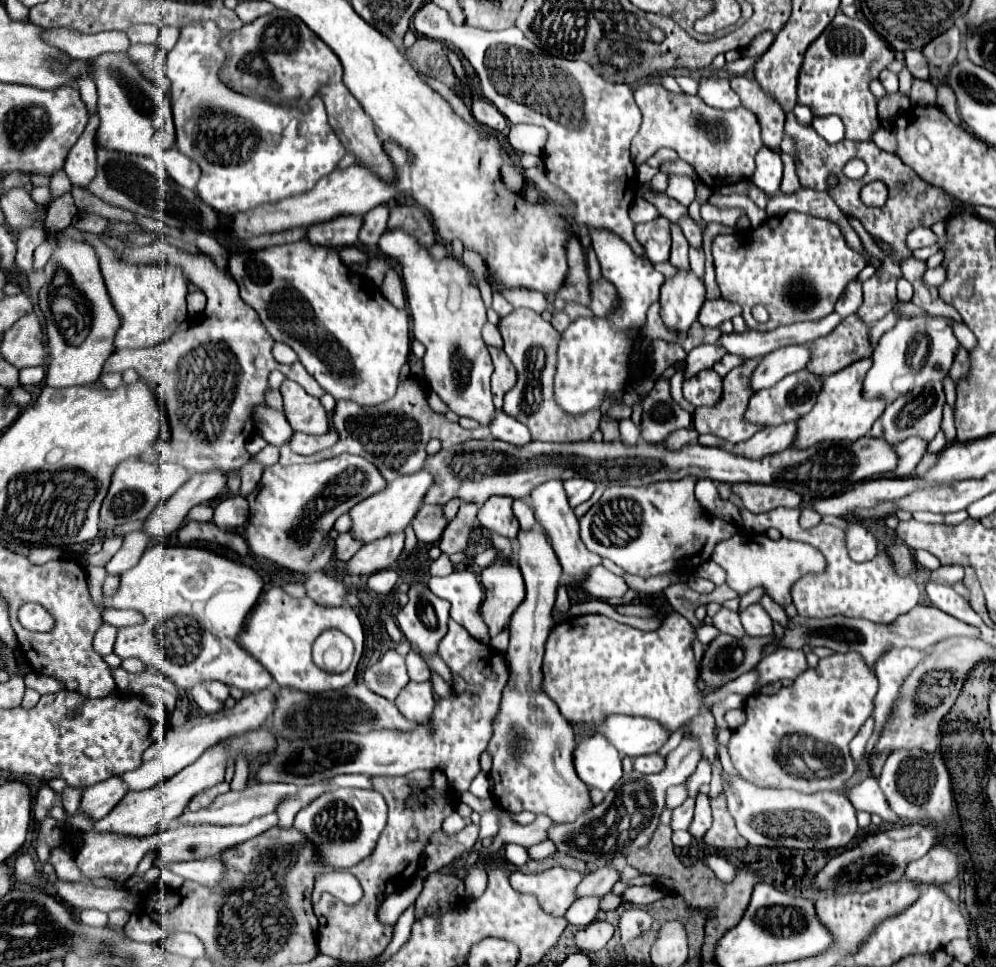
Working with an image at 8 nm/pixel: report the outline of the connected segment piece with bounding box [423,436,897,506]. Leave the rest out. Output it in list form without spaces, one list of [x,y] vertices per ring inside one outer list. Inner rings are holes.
[[[863,436],[857,442],[823,442],[807,450],[787,448],[779,454],[765,456],[761,460],[747,460],[727,450],[709,448],[701,444],[687,444],[687,448],[679,448],[679,452],[667,452],[667,448],[663,448],[663,442],[637,442],[629,446],[621,440],[583,440],[563,444],[531,442],[527,446],[517,448],[501,440],[483,438],[455,444],[455,448],[441,448],[437,454],[427,456],[425,468],[429,472],[435,472],[435,484],[431,484],[427,496],[423,496],[423,504],[445,506],[453,498],[461,502],[483,504],[493,494],[527,498],[539,484],[551,478],[587,478],[603,486],[647,486],[661,480],[679,480],[691,474],[697,478],[711,478],[731,484],[785,486],[803,496],[811,496],[813,500],[823,500],[831,494],[845,492],[847,488],[871,476],[887,476],[895,470],[895,466],[895,450],[883,438],[871,436]]]

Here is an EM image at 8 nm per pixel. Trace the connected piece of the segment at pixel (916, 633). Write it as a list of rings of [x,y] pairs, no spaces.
[[[915,606],[913,610],[905,612],[903,616],[899,616],[899,620],[895,620],[895,624],[875,624],[871,620],[863,620],[863,618],[843,618],[843,616],[835,616],[835,618],[805,618],[805,616],[795,616],[789,620],[789,628],[785,630],[785,636],[779,644],[779,648],[815,648],[815,646],[827,646],[835,652],[847,652],[847,650],[857,650],[863,654],[863,658],[867,660],[867,664],[875,664],[875,660],[879,660],[879,656],[883,656],[883,652],[887,652],[887,648],[901,648],[901,646],[909,646],[909,648],[919,648],[919,650],[927,650],[933,644],[937,644],[939,640],[951,638],[951,636],[977,636],[979,632],[941,612],[935,606]]]

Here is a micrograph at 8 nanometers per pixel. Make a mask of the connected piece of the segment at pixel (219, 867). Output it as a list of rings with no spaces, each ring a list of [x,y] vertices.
[[[155,860],[155,866],[163,868],[163,870],[169,870],[185,880],[195,880],[195,882],[201,882],[205,886],[213,886],[221,880],[223,872],[225,872],[225,866],[221,860],[185,860],[185,862],[179,862],[179,864],[167,864],[167,860]]]

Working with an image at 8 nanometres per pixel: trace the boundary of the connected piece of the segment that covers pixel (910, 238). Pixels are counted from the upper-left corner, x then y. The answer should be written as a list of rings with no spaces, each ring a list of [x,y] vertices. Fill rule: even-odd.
[[[913,228],[907,234],[907,248],[911,248],[911,250],[925,248],[925,246],[931,246],[935,242],[937,242],[937,236],[933,234],[931,228]]]

